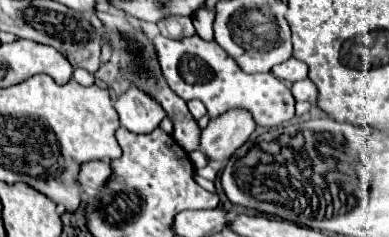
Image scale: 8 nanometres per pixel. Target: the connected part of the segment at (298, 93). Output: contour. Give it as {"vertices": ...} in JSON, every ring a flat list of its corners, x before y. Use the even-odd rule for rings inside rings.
{"vertices":[[300,80,300,82,294,82,292,84,292,96,296,102,300,100,308,100,312,106,316,106,316,100,318,100,318,88,314,86,312,80]]}

